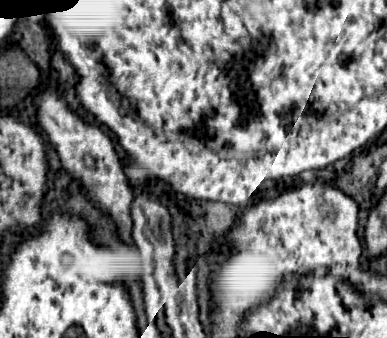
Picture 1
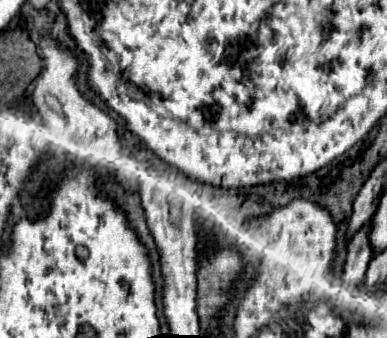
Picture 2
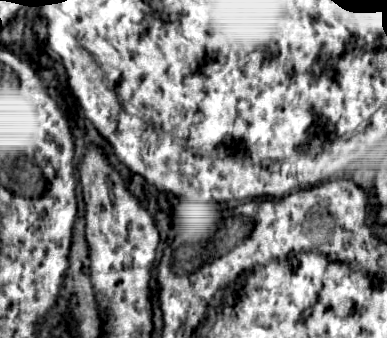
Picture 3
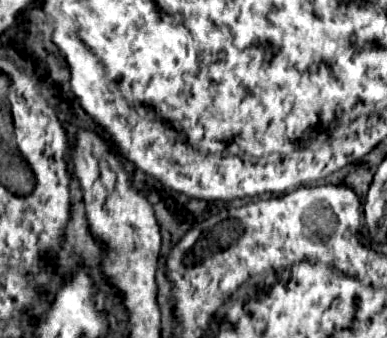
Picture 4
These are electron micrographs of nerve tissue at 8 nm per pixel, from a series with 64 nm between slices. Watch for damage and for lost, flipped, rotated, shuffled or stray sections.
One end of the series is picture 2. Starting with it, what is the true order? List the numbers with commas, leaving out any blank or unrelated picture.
2, 1, 4, 3

